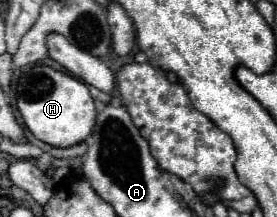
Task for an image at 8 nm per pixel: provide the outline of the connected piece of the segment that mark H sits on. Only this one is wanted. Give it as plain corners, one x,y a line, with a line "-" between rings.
34,64
28,72
18,78
16,106
22,114
26,128
38,140
60,148
84,142
88,134
92,134
92,126
96,120
96,108
88,84
72,74
54,70
44,64

